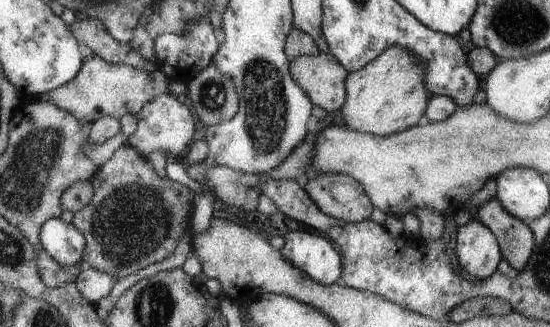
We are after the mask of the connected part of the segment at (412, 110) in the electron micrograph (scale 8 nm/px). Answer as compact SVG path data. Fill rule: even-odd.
M395 44L383 50L372 62L369 62L359 71L349 72L347 99L337 115L341 125L345 125L353 131L370 133L376 136L399 134L417 126L417 121L426 113L429 103L431 103L431 97L433 95L429 91L429 87L426 87L424 69L420 66L420 59L407 48Z

